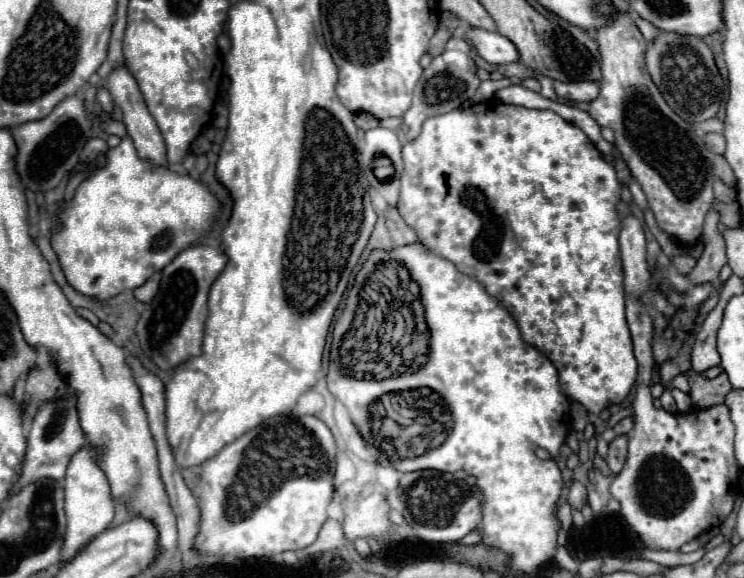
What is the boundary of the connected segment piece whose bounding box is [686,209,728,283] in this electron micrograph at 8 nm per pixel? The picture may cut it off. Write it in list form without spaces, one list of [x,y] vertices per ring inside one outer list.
[[[710,209],[704,221],[704,229],[702,229],[702,237],[706,239],[704,253],[700,255],[696,267],[686,275],[690,283],[714,283],[718,279],[720,269],[728,263],[724,237],[718,225],[720,225],[720,215],[718,211]]]

